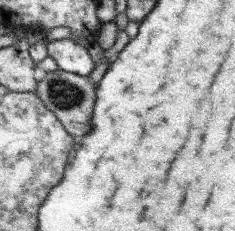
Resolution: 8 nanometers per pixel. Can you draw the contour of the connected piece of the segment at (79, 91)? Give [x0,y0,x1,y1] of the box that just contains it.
[35,69,95,138]

